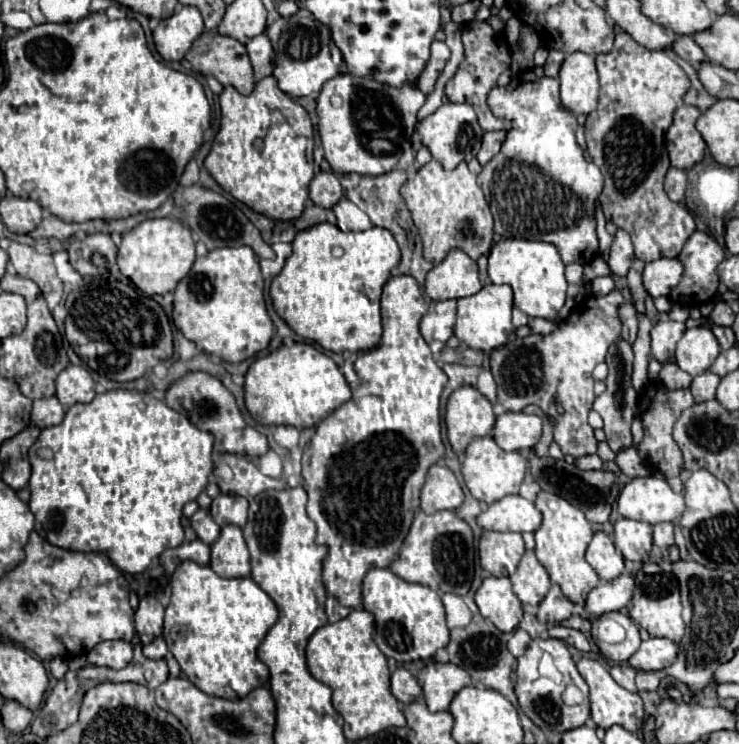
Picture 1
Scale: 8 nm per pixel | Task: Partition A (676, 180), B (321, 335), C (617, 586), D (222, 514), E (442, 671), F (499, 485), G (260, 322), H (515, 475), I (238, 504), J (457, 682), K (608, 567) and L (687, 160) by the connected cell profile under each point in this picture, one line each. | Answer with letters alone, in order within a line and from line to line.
A
B
C
D I
E J
F H
G
K
L

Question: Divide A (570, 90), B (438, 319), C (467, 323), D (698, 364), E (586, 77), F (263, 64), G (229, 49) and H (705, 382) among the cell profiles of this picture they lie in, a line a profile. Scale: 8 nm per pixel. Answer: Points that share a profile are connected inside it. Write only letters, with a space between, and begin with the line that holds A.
A E
B
C
D
F
G
H

